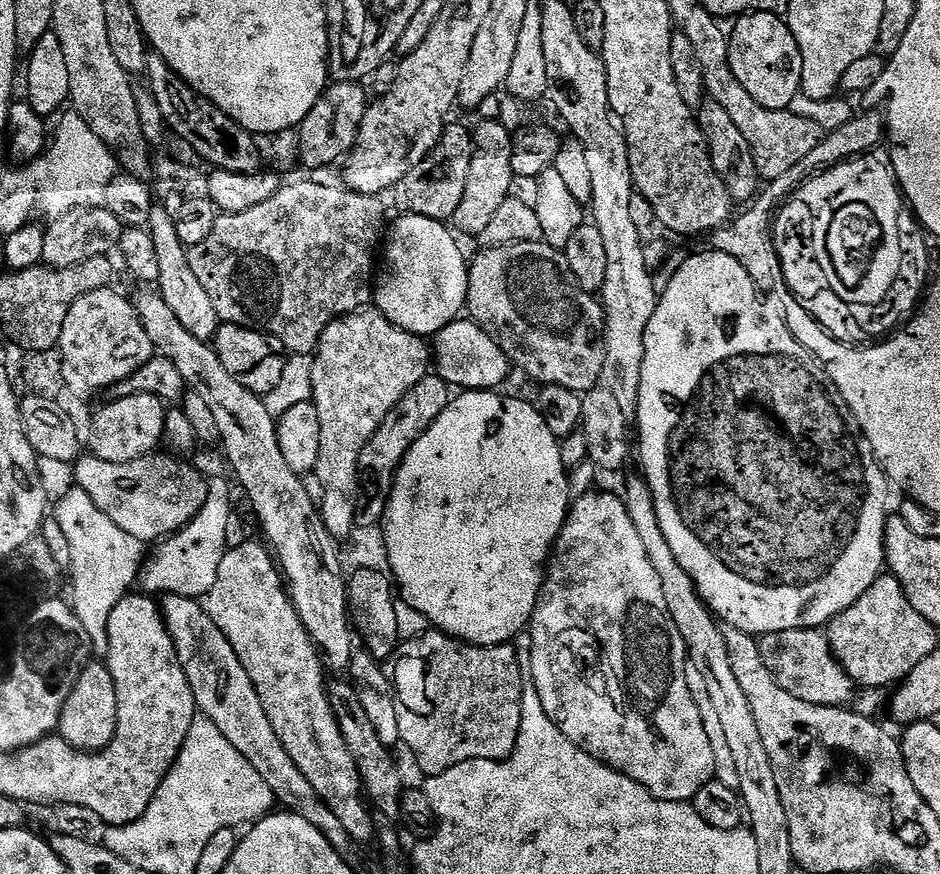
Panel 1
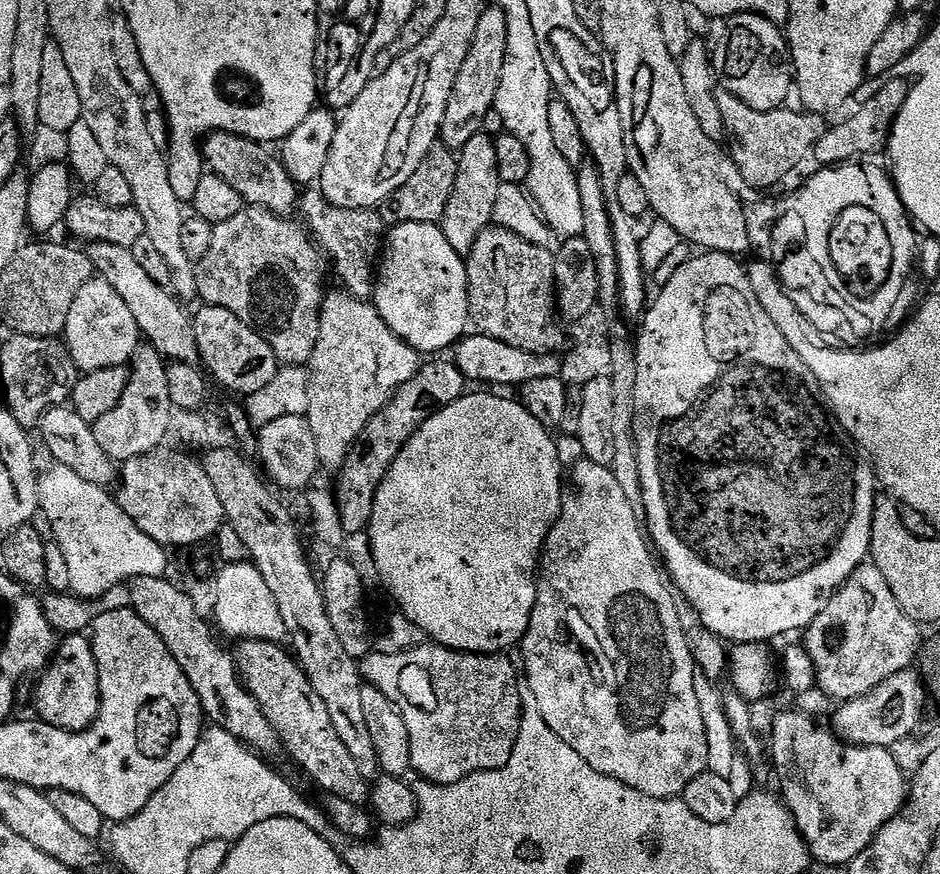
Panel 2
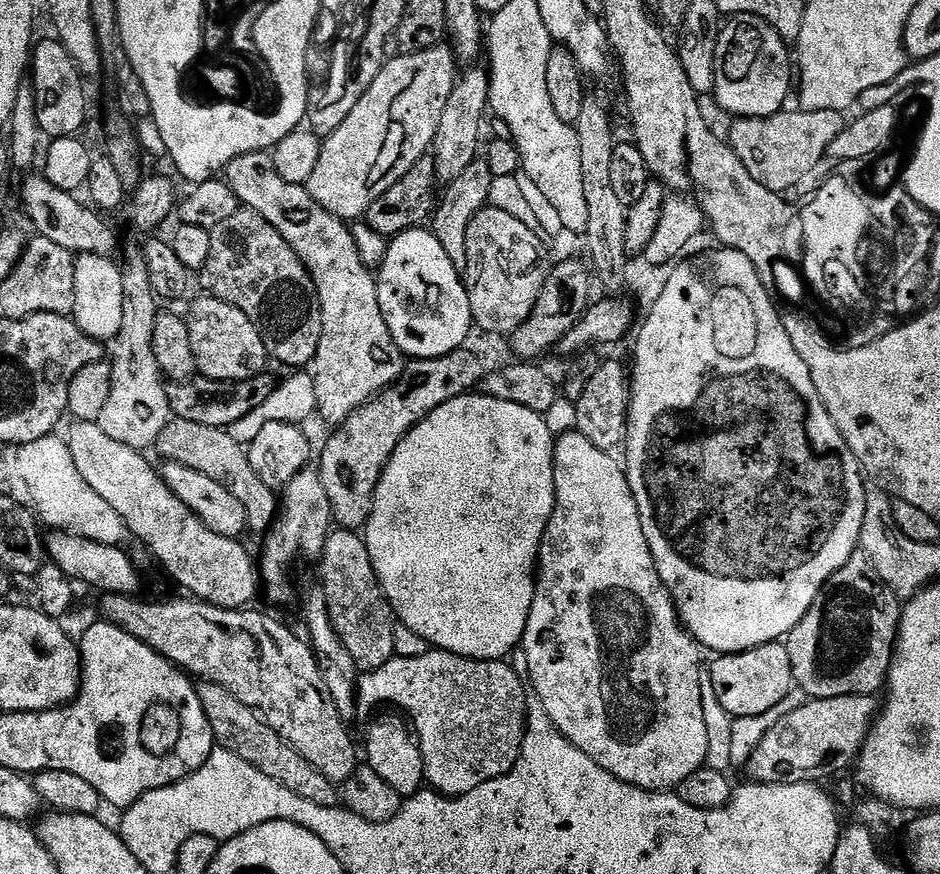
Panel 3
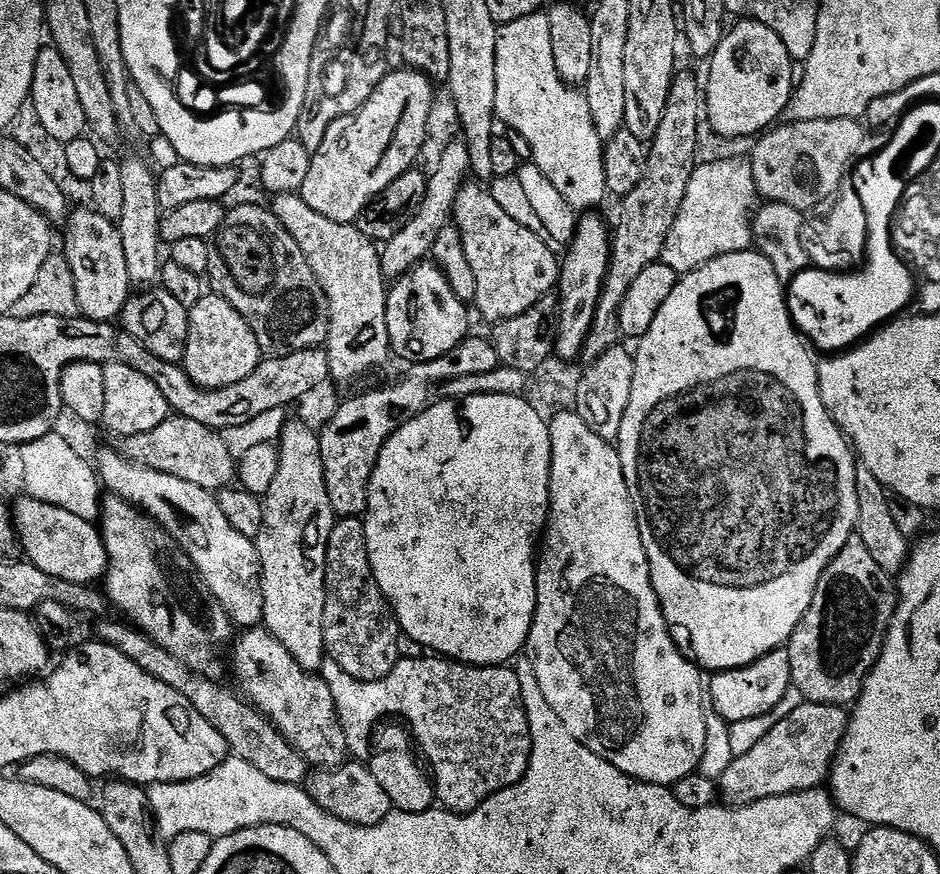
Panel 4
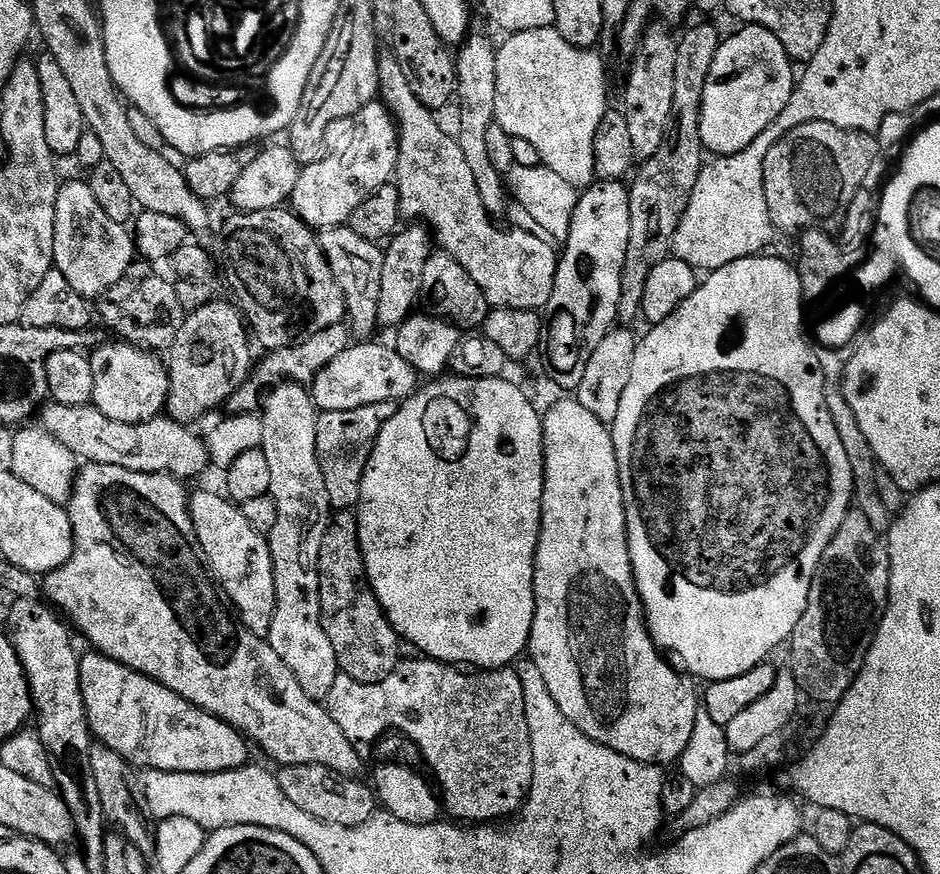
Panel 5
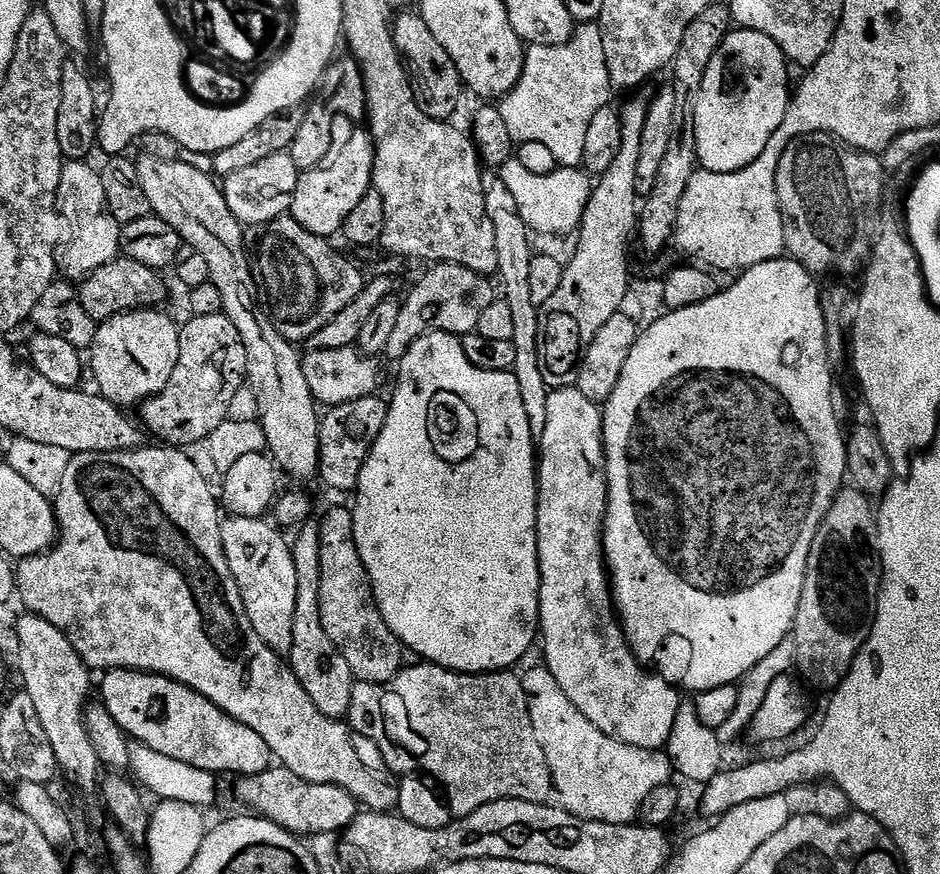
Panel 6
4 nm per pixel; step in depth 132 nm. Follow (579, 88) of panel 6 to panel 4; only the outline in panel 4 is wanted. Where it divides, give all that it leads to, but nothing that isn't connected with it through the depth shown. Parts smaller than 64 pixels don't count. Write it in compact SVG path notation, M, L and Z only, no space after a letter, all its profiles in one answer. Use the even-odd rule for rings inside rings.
M543 11L518 18L499 29L496 37L496 115L528 143L532 151L531 163L540 168L569 207L573 210L592 210L595 204L603 202L608 183L604 173L602 141L596 133L583 91L565 84L554 66L550 22Z

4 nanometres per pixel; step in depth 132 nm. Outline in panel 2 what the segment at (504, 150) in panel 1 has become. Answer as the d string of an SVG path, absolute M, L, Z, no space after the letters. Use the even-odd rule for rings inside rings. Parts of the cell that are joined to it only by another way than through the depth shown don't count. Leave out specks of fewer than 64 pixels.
M480 131L458 152L460 169L454 178L454 194L446 205L446 214L440 219L440 229L446 234L446 242L454 246L457 254L467 257L474 250L474 242L493 223L492 215L498 197L500 179L498 178L498 157L494 151L495 139Z

